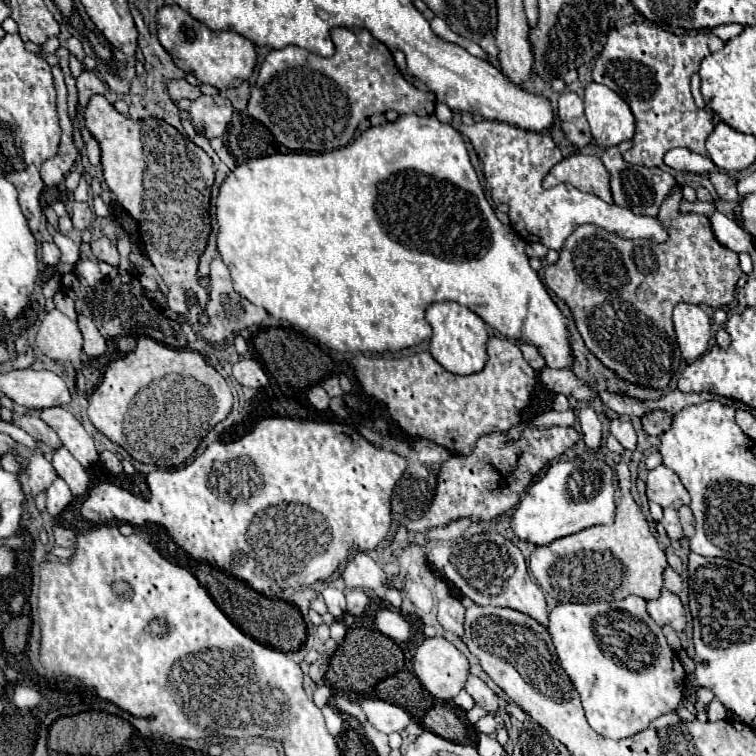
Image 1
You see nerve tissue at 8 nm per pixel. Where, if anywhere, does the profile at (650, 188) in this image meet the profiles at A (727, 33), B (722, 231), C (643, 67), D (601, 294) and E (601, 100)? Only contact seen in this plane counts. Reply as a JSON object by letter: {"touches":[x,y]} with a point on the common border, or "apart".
{"A":"apart","B":"apart","C":{"touches":[638,164]},"D":{"touches":[664,200]},"E":{"touches":[609,147]}}

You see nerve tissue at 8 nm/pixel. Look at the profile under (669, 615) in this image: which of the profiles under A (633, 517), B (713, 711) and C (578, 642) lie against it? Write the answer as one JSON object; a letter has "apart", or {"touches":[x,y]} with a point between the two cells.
{"A":{"touches":[657,597]},"B":"apart","C":{"touches":[650,615]}}

